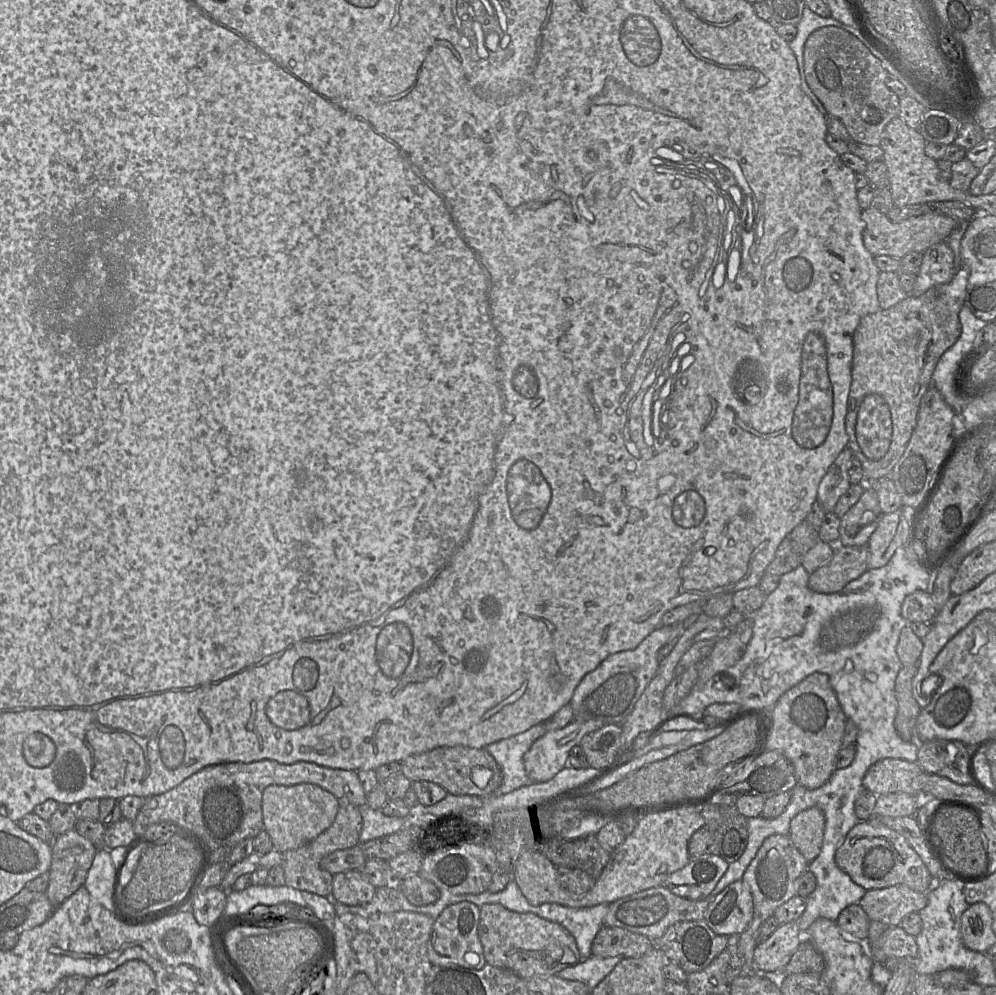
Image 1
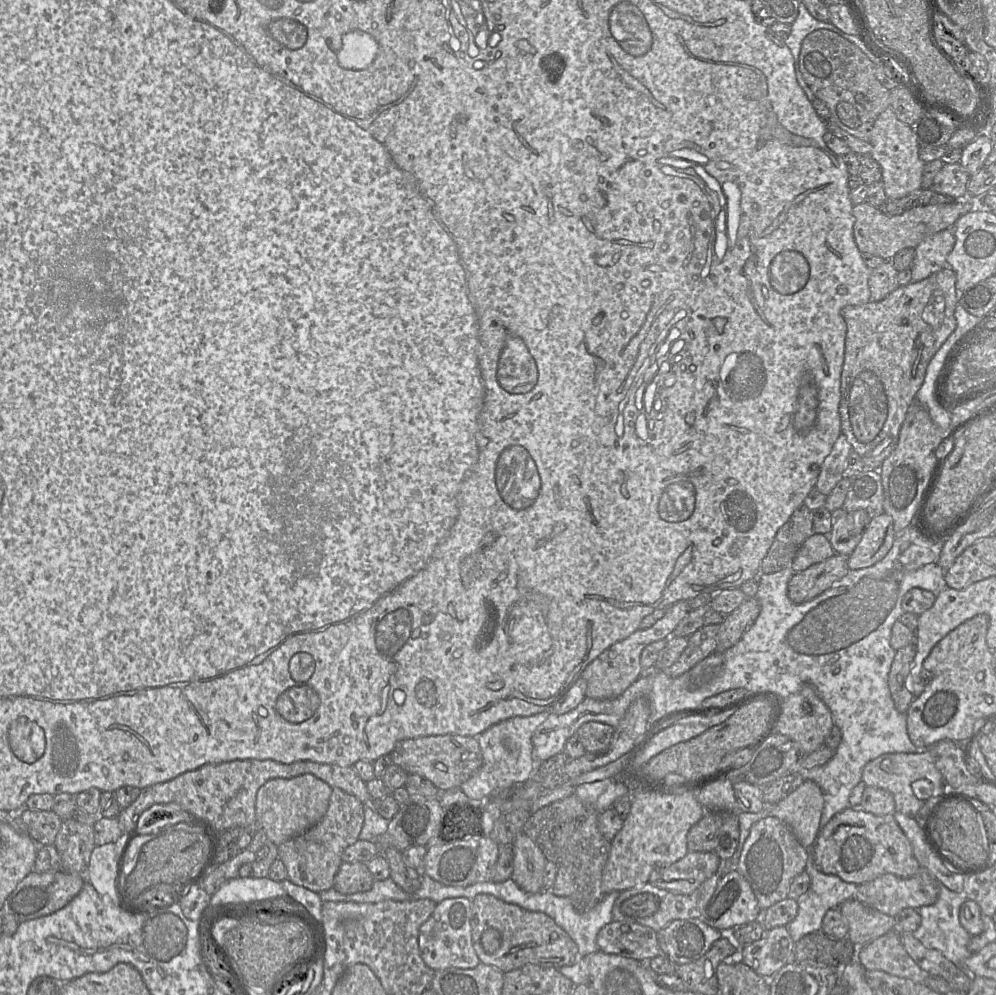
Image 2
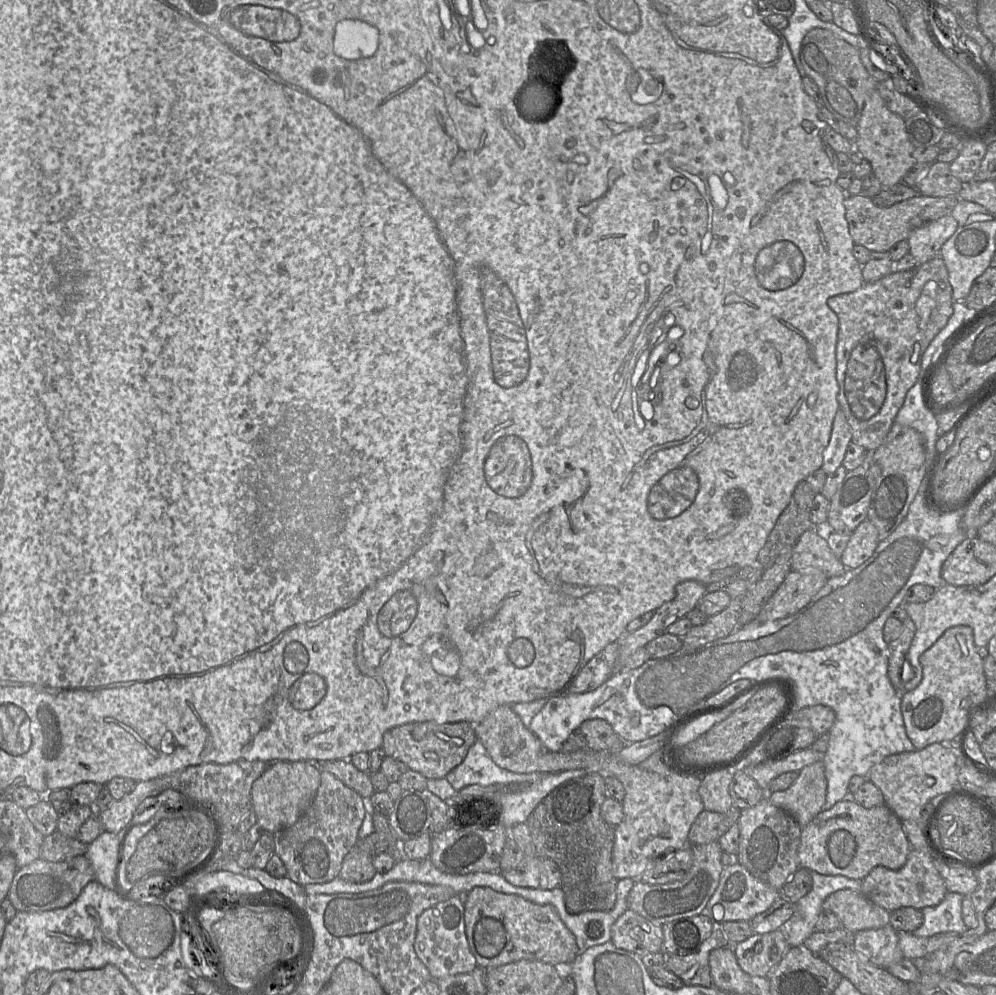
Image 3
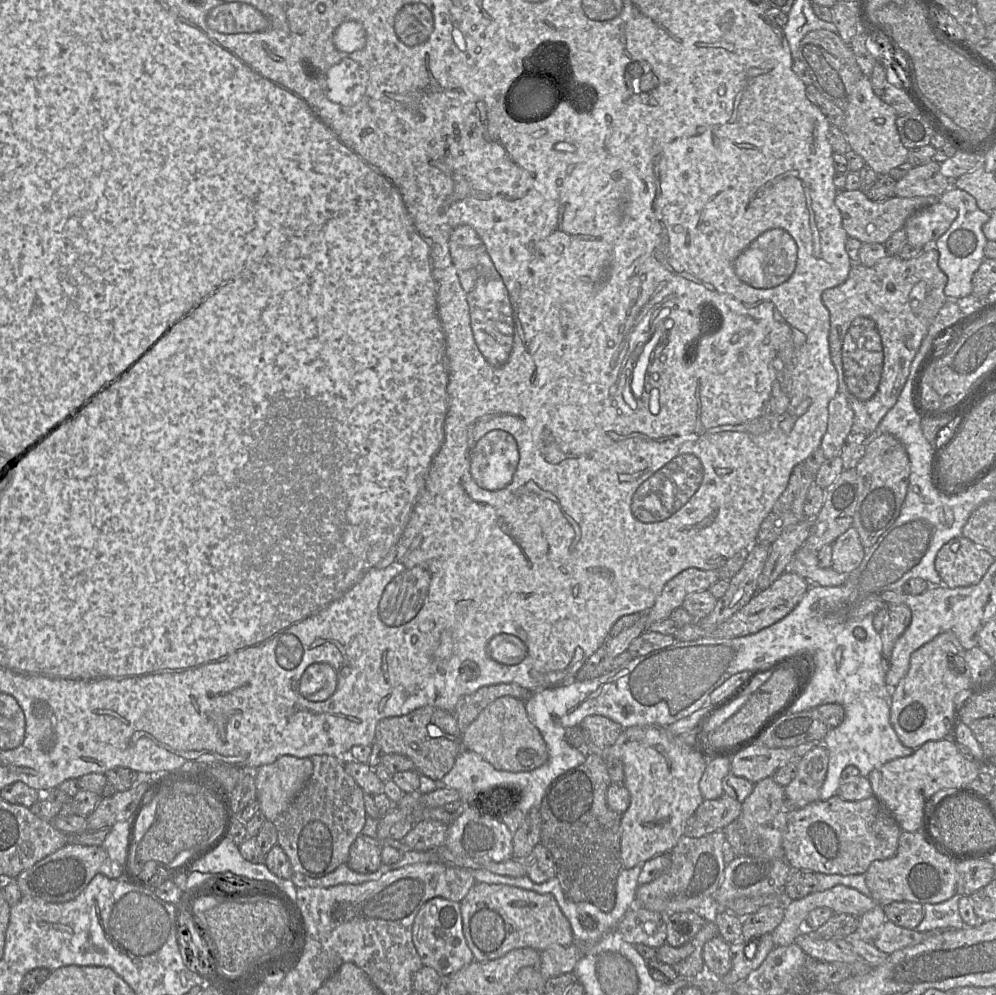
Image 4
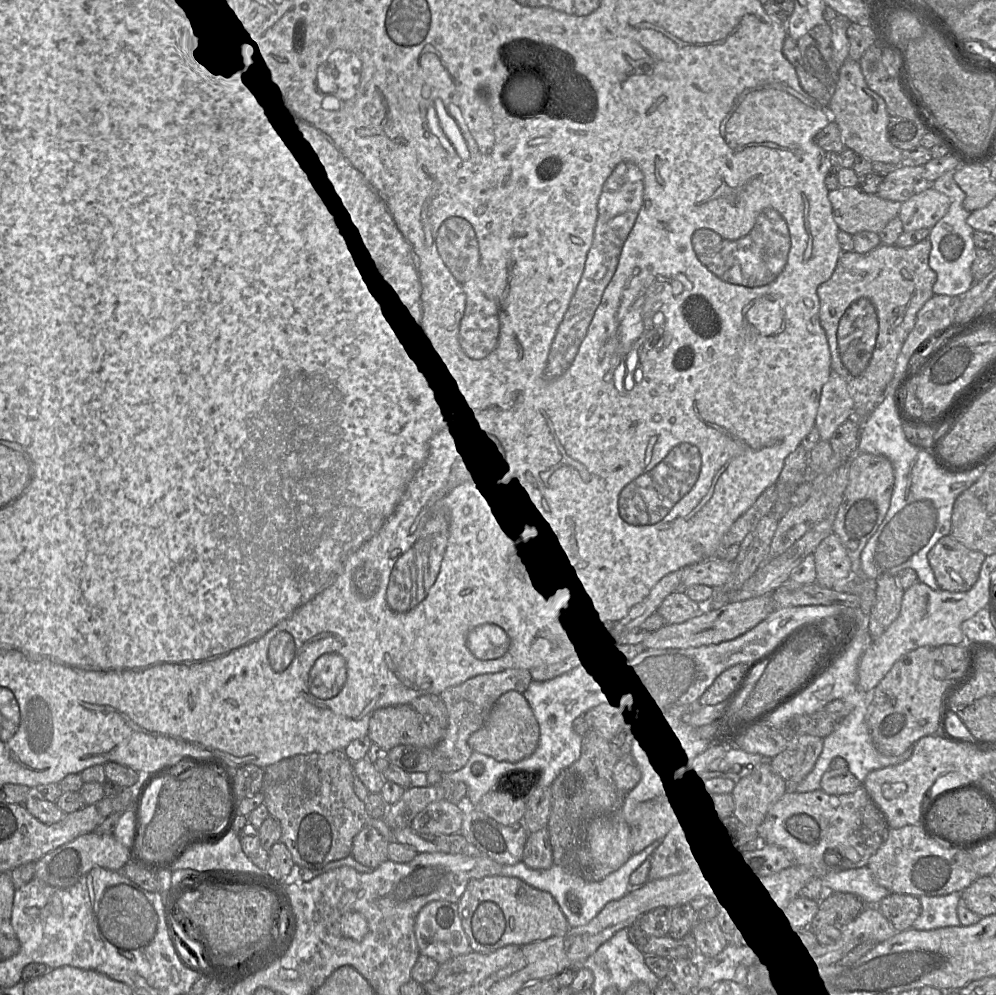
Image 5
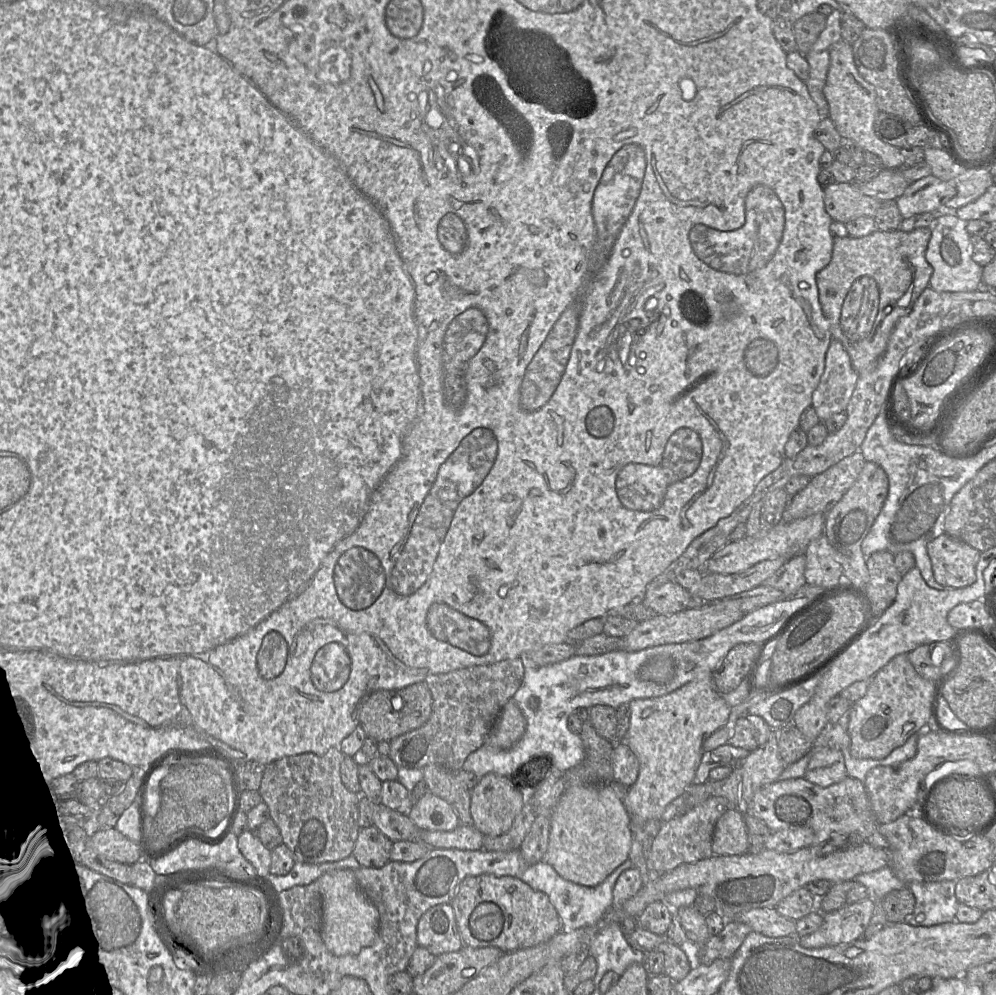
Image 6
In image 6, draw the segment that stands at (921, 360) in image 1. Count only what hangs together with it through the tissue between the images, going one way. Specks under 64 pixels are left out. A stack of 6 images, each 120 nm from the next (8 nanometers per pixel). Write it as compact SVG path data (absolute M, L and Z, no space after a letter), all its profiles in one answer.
M922 227L910 232L878 229L858 238L850 235L833 237L831 261L816 274L818 297L822 311L830 323L832 338L842 343L858 373L873 369L884 354L898 320L910 313L920 294L929 286L933 268L925 255L931 234L931 227Z

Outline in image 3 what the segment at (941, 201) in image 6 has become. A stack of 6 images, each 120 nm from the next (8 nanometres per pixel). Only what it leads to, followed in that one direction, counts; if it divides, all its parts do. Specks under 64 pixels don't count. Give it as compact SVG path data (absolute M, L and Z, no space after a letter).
M945 215L913 229L907 238L910 254L919 264L939 256L941 247L956 229L957 221L952 215Z

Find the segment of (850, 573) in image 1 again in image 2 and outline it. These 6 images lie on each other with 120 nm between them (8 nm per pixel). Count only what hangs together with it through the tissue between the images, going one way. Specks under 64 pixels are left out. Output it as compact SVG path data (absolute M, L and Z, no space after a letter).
M834 554L831 558L794 573L788 583L788 597L795 604L808 602L832 587L850 570L848 557Z

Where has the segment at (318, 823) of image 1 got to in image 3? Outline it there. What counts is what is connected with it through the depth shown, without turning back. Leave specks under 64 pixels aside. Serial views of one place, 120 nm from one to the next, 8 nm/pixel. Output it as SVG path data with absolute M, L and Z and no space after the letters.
M277 761L271 763L251 788L252 810L264 831L276 833L294 825L314 800L321 775L314 762Z

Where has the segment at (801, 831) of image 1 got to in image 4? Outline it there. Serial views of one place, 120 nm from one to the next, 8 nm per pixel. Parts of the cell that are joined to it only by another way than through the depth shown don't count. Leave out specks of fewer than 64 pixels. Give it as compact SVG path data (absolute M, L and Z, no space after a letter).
M820 743L798 760L795 778L784 787L794 809L803 808L819 800L828 768L828 751Z

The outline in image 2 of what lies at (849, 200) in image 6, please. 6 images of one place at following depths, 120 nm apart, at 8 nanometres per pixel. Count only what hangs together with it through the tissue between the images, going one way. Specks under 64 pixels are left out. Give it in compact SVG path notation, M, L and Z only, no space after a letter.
M970 199L955 200L947 204L918 206L900 215L887 216L878 207L863 202L853 207L855 242L862 253L891 260L900 250L915 248L926 237L945 229L953 229L958 218L976 206L975 201Z

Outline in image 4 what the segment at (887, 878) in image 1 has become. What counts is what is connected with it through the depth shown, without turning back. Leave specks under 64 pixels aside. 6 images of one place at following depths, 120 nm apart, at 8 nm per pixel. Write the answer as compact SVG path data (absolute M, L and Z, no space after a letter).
M834 795L826 801L818 800L791 812L787 820L782 847L785 859L792 869L824 874L865 874L873 861L895 856L901 832L902 829L895 818L874 795L860 801L847 801Z

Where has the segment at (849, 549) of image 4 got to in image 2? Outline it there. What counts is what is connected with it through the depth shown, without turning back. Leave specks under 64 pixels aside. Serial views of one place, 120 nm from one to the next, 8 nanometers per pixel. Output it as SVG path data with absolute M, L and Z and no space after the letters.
M882 513L871 518L860 542L848 556L849 569L867 568L883 559L891 549L895 537L896 531L890 515Z

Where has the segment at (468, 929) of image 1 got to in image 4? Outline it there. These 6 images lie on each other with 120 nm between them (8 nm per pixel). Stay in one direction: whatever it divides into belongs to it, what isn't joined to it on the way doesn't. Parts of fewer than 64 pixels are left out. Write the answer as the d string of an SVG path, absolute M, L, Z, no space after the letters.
M441 897L428 900L415 917L412 940L423 965L432 967L442 977L447 977L474 961L474 956L463 933L459 902Z

